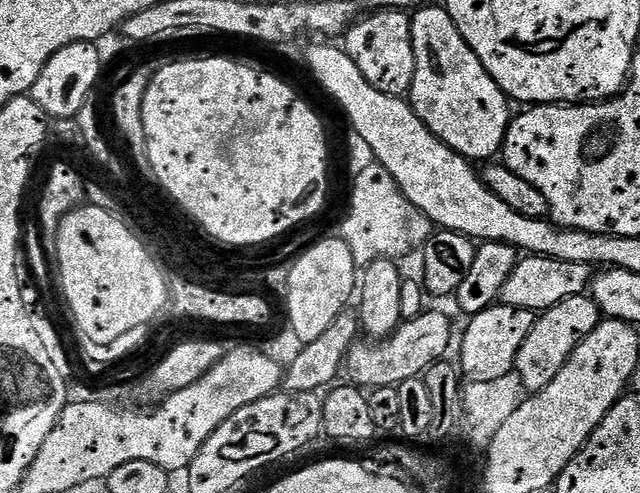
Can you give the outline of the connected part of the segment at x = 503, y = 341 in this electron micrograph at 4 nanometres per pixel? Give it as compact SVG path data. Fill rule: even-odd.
M497 303L491 309L475 314L469 320L472 322L469 323L468 330L464 333L464 338L461 341L459 338L458 341L458 349L460 345L460 361L458 360L458 365L462 370L463 376L469 382L483 383L485 381L493 381L494 379L502 379L502 375L513 372L518 351L522 347L526 335L530 335L532 324L536 322L536 319L537 314L530 312L529 309L515 309L503 303Z

